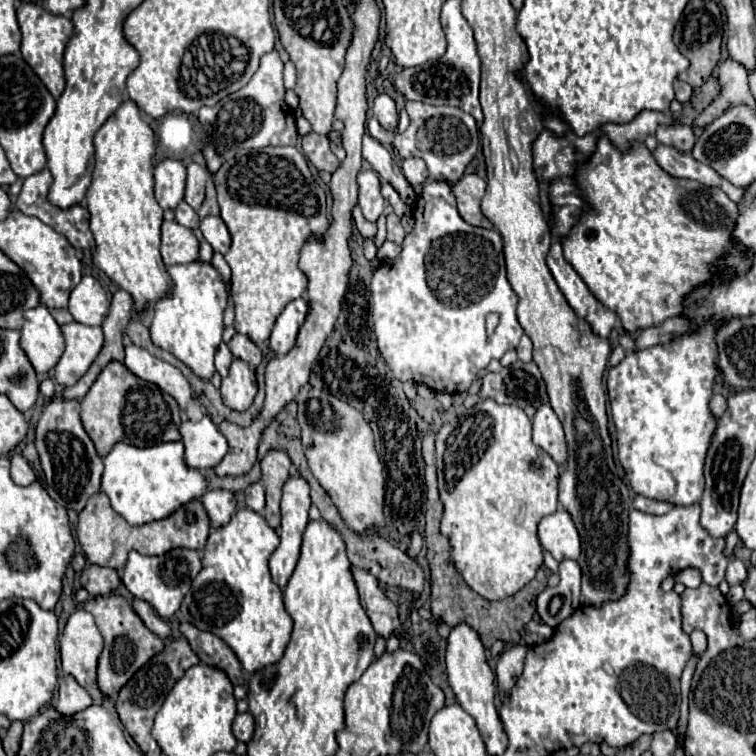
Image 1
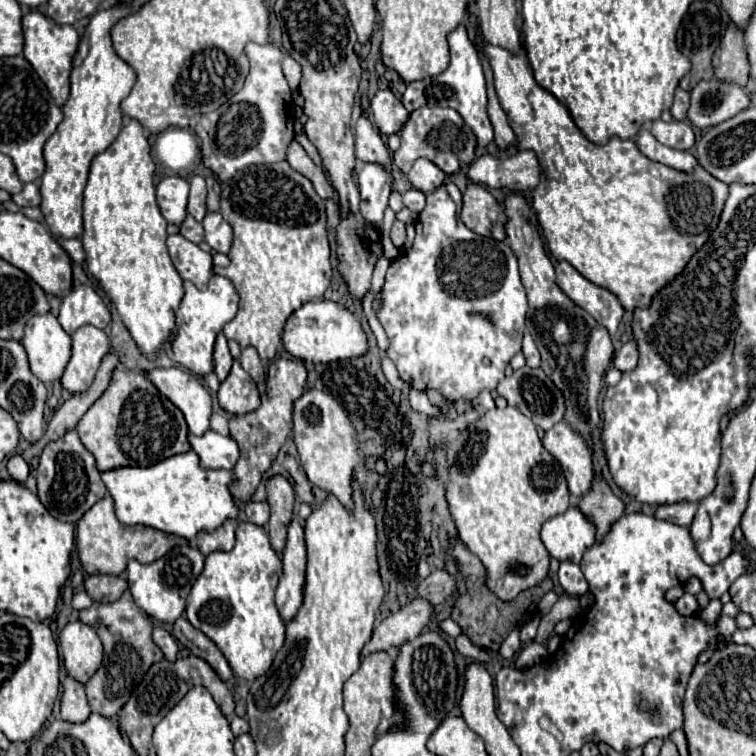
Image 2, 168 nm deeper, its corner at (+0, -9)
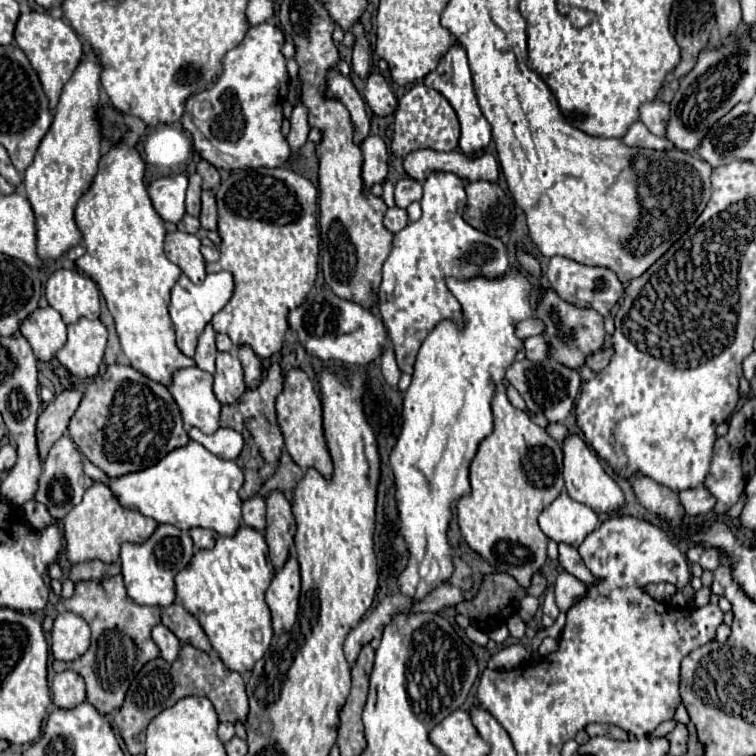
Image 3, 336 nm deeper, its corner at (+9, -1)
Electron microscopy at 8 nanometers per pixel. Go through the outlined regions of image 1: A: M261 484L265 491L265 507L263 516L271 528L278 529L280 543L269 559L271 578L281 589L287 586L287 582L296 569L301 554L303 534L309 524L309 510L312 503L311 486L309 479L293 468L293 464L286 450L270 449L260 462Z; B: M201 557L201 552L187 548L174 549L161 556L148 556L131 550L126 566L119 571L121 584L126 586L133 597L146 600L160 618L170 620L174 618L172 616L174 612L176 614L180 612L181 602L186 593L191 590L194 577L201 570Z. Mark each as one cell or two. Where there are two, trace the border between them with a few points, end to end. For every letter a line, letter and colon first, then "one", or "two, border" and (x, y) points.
A: two, border (293, 468), (282, 484), (278, 528)
B: one

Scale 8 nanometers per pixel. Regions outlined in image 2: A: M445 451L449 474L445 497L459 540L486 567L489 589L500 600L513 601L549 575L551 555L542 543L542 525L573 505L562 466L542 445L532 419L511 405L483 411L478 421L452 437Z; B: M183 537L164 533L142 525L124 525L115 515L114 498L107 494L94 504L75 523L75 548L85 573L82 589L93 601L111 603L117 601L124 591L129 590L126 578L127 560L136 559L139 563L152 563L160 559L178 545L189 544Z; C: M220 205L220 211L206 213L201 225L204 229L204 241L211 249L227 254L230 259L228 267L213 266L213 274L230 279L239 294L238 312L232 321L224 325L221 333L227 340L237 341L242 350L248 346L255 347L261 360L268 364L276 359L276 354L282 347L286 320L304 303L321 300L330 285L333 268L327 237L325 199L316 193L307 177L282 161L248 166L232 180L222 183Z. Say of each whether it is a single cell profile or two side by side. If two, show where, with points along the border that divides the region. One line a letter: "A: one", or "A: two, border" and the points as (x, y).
A: one
B: two, border (123, 574), (97, 573), (85, 575)
C: two, border (220, 211), (221, 216), (232, 229), (232, 242), (227, 254)

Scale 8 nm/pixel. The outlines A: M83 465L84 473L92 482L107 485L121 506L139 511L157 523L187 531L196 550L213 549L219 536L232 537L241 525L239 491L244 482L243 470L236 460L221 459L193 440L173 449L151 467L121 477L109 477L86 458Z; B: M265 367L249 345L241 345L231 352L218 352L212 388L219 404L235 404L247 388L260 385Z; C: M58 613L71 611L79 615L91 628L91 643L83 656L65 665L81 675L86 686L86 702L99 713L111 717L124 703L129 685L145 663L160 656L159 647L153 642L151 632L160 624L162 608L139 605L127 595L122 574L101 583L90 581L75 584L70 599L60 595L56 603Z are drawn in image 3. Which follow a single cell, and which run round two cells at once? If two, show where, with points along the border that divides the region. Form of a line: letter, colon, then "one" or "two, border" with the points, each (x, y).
A: two, border (188, 532), (193, 527), (201, 526), (210, 528), (219, 535)
B: two, border (234, 350), (242, 368), (244, 383), (248, 387)
C: one

